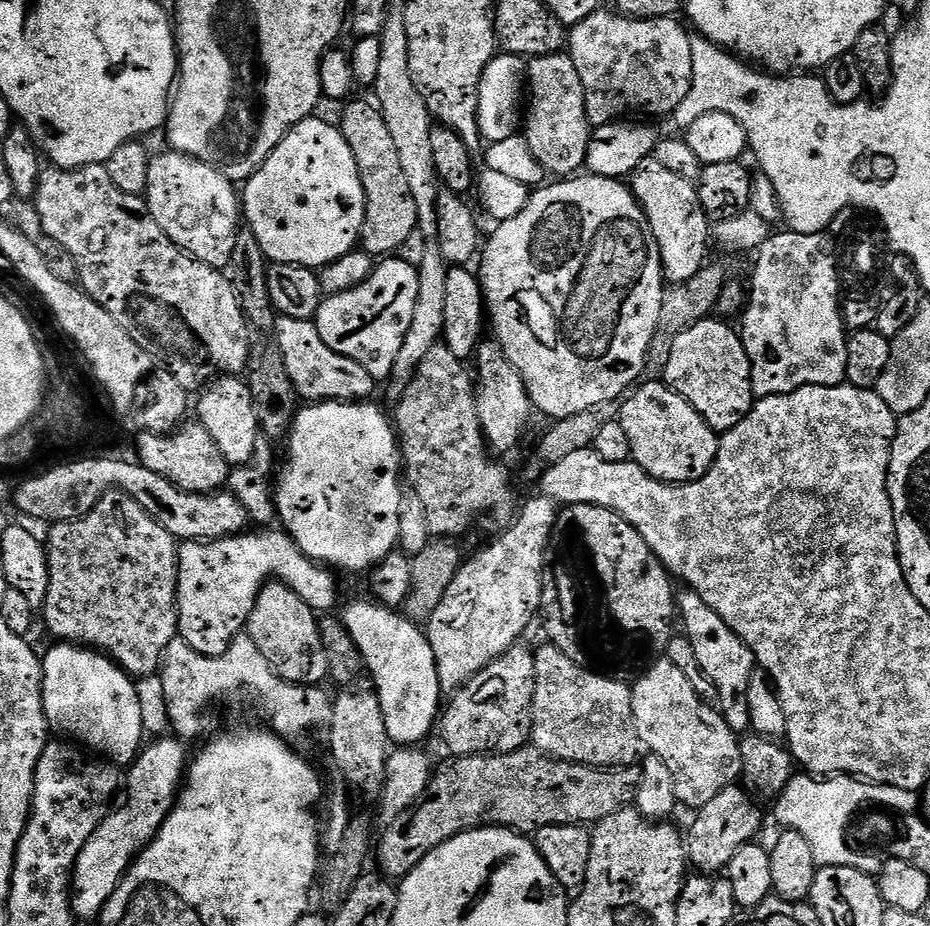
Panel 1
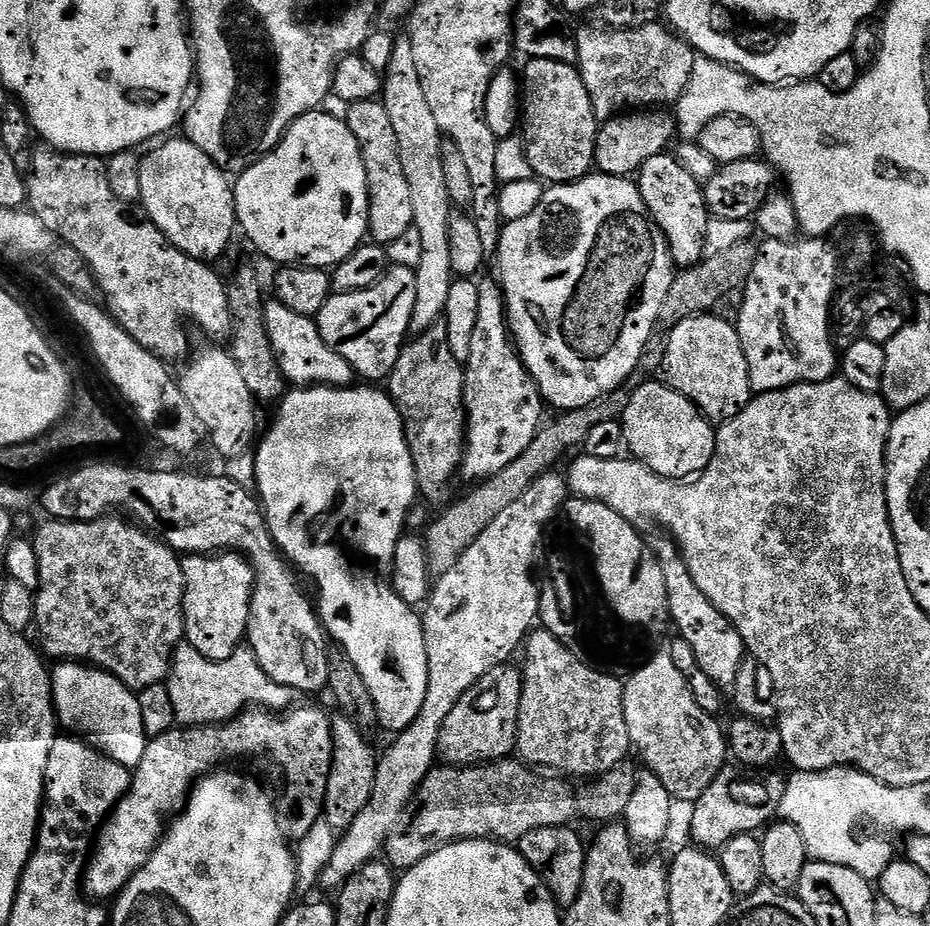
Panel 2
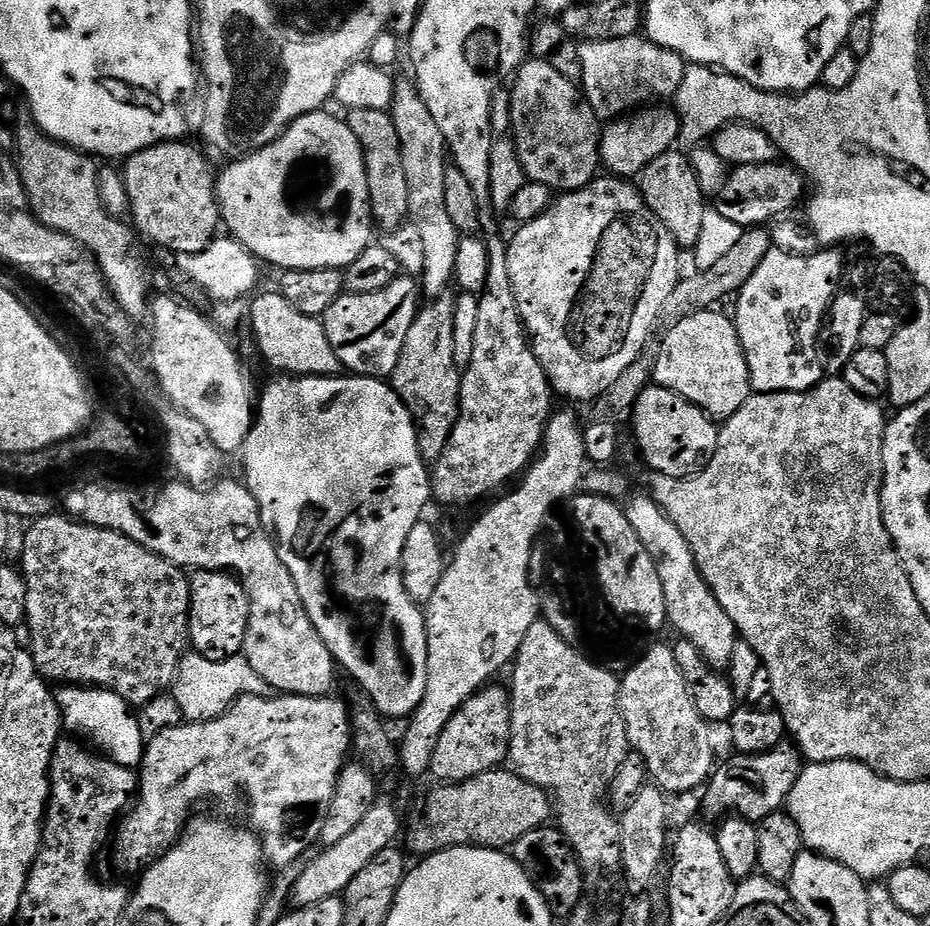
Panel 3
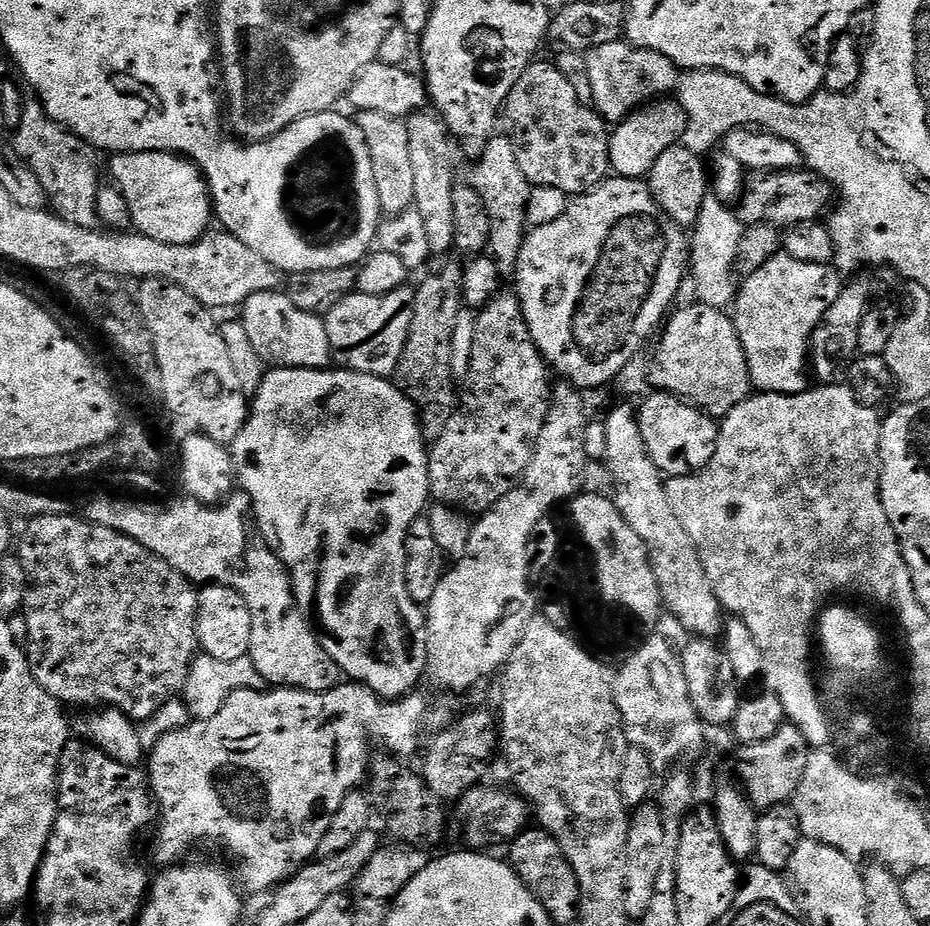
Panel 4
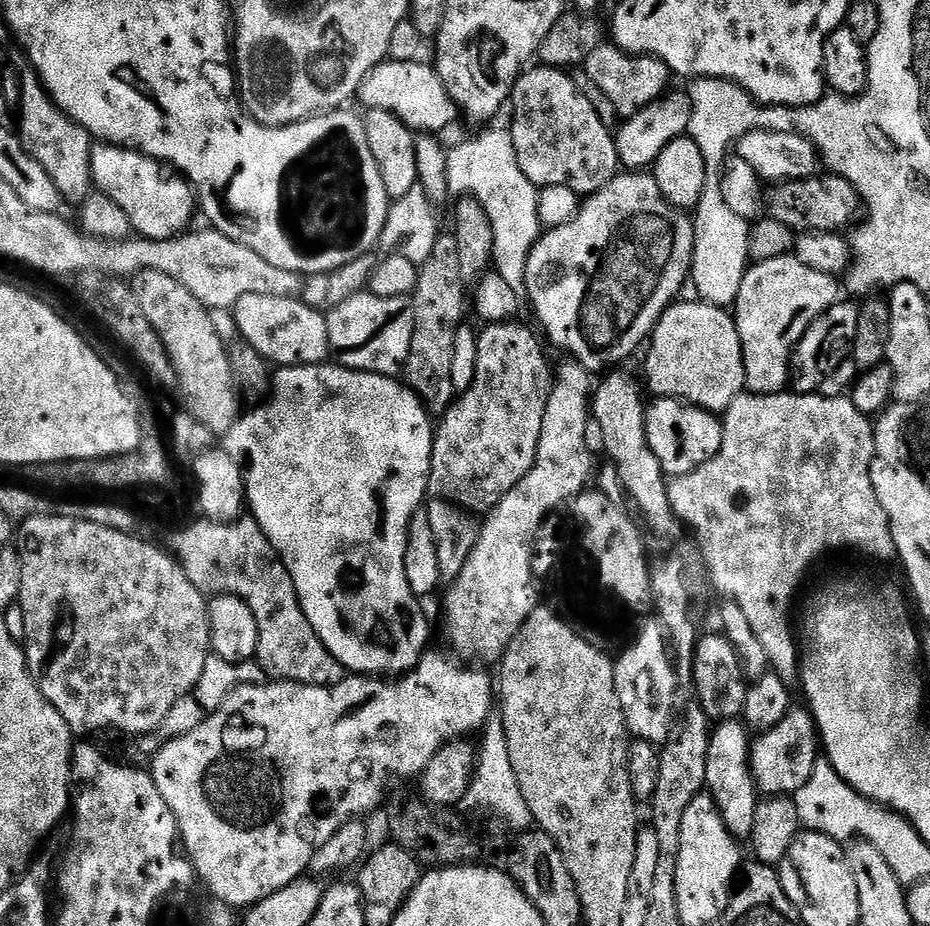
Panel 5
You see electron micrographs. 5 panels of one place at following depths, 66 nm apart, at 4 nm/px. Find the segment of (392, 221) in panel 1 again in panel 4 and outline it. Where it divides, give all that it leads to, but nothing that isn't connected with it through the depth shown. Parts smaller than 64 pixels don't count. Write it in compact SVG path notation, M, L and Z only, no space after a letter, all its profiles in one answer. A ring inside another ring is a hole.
M363 112L358 116L366 146L370 146L370 158L374 162L374 176L378 186L380 211L385 217L400 216L415 205L414 165L410 158L410 134L401 117L380 112Z

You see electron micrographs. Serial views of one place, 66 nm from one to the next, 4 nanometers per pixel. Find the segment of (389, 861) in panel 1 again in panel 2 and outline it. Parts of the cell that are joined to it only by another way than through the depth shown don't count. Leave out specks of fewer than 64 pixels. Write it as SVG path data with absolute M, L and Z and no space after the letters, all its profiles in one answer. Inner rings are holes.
M516 758L493 760L490 764L471 766L433 766L420 783L415 798L408 803L398 826L384 843L383 855L393 869L407 870L422 862L422 858L434 854L439 848L444 848L447 844L457 844L460 840L519 842L526 834L530 834L530 830L571 825L575 816L581 816L584 820L616 822L623 817L626 806L630 806L630 798L634 798L637 779L638 771L636 772L632 762L622 763L591 782L581 783L584 785L576 789L568 785L571 783L567 779L556 774L545 774Z

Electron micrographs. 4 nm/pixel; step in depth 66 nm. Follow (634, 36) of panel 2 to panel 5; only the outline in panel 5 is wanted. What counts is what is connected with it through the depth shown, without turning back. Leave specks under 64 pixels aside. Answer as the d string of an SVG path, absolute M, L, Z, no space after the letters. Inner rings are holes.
M605 42L594 50L584 60L583 75L595 82L603 99L612 103L620 118L632 117L644 107L650 106L669 91L668 83L674 80L672 69L666 66L657 56L637 56L631 52L624 52L615 43Z

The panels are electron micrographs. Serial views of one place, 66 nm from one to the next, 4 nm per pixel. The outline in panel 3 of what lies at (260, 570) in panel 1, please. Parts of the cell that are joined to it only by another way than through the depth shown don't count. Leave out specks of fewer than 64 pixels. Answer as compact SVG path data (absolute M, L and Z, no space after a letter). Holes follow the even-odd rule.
M224 570L197 571L191 577L190 583L192 585L191 647L211 660L231 660L233 656L241 655L244 652L250 618L247 587L235 575Z

